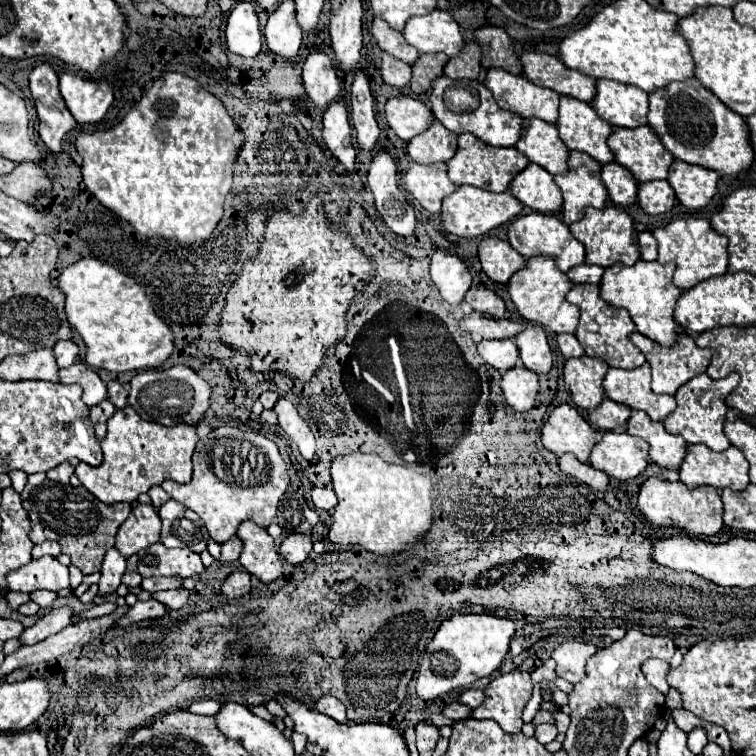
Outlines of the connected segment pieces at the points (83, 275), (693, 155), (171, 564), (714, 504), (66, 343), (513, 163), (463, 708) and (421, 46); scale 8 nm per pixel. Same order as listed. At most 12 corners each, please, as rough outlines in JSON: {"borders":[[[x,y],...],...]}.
{"borders":[[[96,258],[60,272],[86,364],[158,368],[170,328],[130,276]],[[696,78],[650,94],[648,126],[674,158],[738,174],[744,118]],[[156,542],[138,552],[142,578],[196,576],[200,554]],[[648,478],[638,510],[652,526],[714,536],[718,488]],[[72,340],[56,342],[54,352],[60,368],[74,364],[78,346]],[[458,136],[446,162],[456,186],[504,192],[528,158]],[[460,702],[444,706],[442,714],[452,720],[470,718],[472,708]],[[438,8],[412,16],[402,34],[418,52],[456,56],[456,20]]]}

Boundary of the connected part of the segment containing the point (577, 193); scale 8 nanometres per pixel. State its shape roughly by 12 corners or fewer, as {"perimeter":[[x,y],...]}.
{"perimeter":[[570,150],[568,172],[554,176],[566,224],[608,194],[600,162]]}

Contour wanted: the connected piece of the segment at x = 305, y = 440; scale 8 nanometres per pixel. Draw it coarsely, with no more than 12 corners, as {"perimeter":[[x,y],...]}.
{"perimeter":[[280,398],[274,406],[278,426],[300,454],[312,460],[316,438],[294,404]]}

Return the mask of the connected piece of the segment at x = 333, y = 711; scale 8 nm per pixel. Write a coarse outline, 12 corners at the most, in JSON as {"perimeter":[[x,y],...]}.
{"perimeter":[[322,696],[314,708],[340,724],[348,722],[338,698]]}

